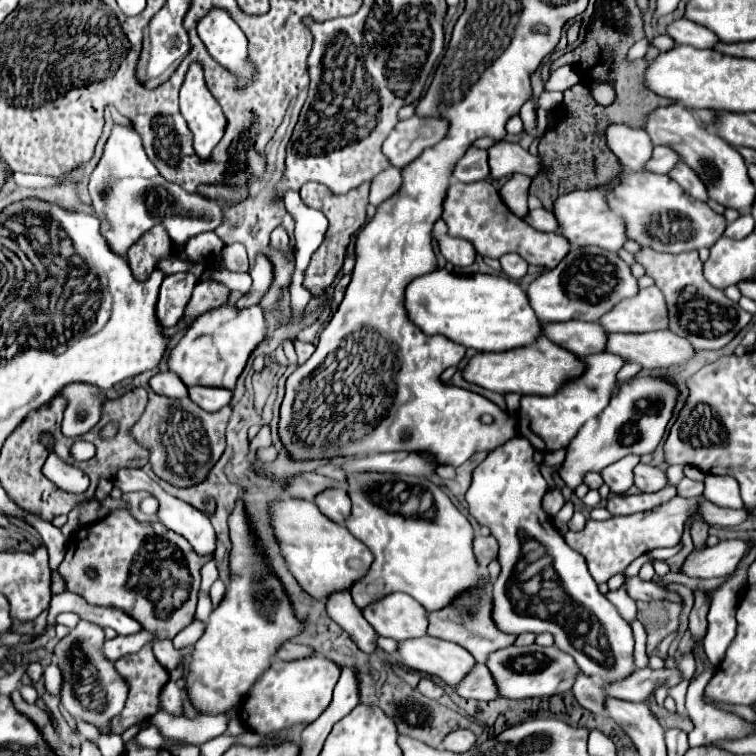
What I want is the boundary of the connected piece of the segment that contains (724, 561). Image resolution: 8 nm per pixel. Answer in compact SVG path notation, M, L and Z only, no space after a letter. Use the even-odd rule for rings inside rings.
M733 538L721 540L717 546L707 548L707 552L691 552L683 564L683 574L689 578L729 576L749 550L749 544L751 540Z

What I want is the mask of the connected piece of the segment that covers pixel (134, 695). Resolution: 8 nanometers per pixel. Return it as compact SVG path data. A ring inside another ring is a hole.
M153 644L143 646L139 652L131 654L131 656L123 656L115 662L115 670L123 676L123 680L129 684L129 696L125 702L125 708L121 710L121 714L117 714L109 726L111 732L115 734L123 734L129 726L139 724L143 720L149 720L151 716L155 716L161 710L161 692L165 688L165 684L169 682L169 674L167 670L157 662L155 654L153 654Z

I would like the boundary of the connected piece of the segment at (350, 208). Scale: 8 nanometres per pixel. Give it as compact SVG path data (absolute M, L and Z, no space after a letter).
M308 182L301 188L301 200L305 206L321 210L327 218L329 218L329 230L325 234L323 244L319 246L319 250L313 252L311 262L305 270L305 280L303 286L315 296L315 298L323 298L325 290L329 286L333 286L339 270L343 268L343 258L345 258L345 250L351 242L351 236L355 232L359 232L365 224L367 224L367 204L369 204L369 182L361 184L355 190L349 191L345 196L337 196L331 190L327 190L323 184Z

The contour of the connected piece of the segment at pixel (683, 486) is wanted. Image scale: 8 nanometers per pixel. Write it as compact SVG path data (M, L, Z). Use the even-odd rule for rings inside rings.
M683 478L677 484L677 494L683 496L683 498L693 498L693 496L703 494L703 488L705 488L703 482L697 482L697 480L691 480L691 478Z

